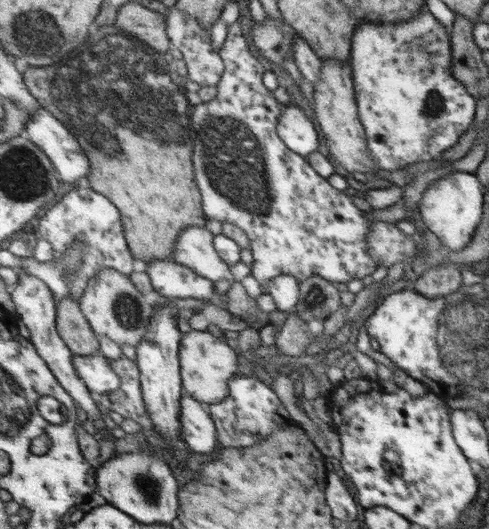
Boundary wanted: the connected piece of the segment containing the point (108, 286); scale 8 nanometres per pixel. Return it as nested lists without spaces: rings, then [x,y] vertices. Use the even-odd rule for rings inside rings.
[[[105,268],[90,280],[79,302],[83,314],[87,316],[98,337],[110,337],[121,346],[131,344],[136,347],[147,334],[147,326],[151,323],[151,316],[155,314],[155,308],[146,302],[144,295],[134,286],[129,275],[115,268]]]

